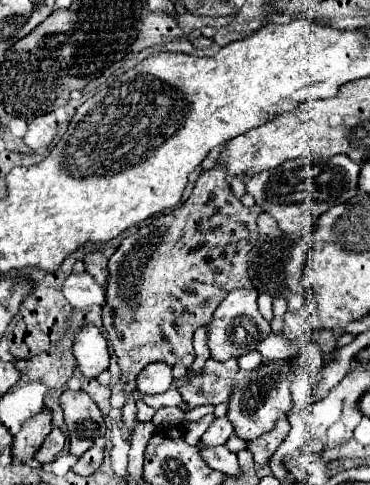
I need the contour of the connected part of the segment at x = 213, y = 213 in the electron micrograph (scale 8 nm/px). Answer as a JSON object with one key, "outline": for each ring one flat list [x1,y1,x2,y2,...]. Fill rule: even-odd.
{"outline":[[216,165,214,169,202,173,194,185,194,191,182,207,172,213,160,215,154,221,146,221,138,225,116,249,116,253,108,261,108,285,106,285,106,305,102,307,102,323,108,333,108,341,118,357,118,367,122,377,126,377,126,405,122,413,122,421,130,433,134,433,136,421,136,377,138,373,156,361,178,365,188,369,194,359,192,335,198,327,206,325,212,319,214,309,226,295,234,289,252,289,252,283,246,273,246,255,254,247,256,233,256,217,262,209,256,205,252,209,244,207,240,199,230,193,230,179,226,177,226,169]]}

